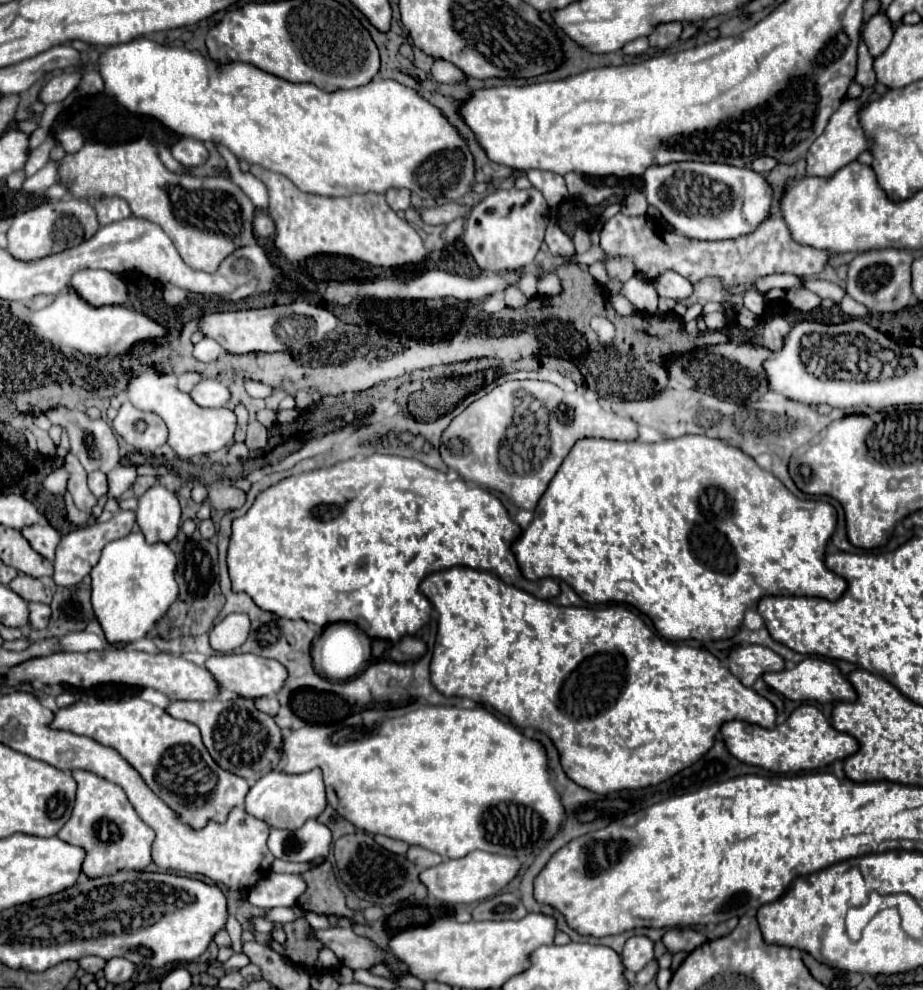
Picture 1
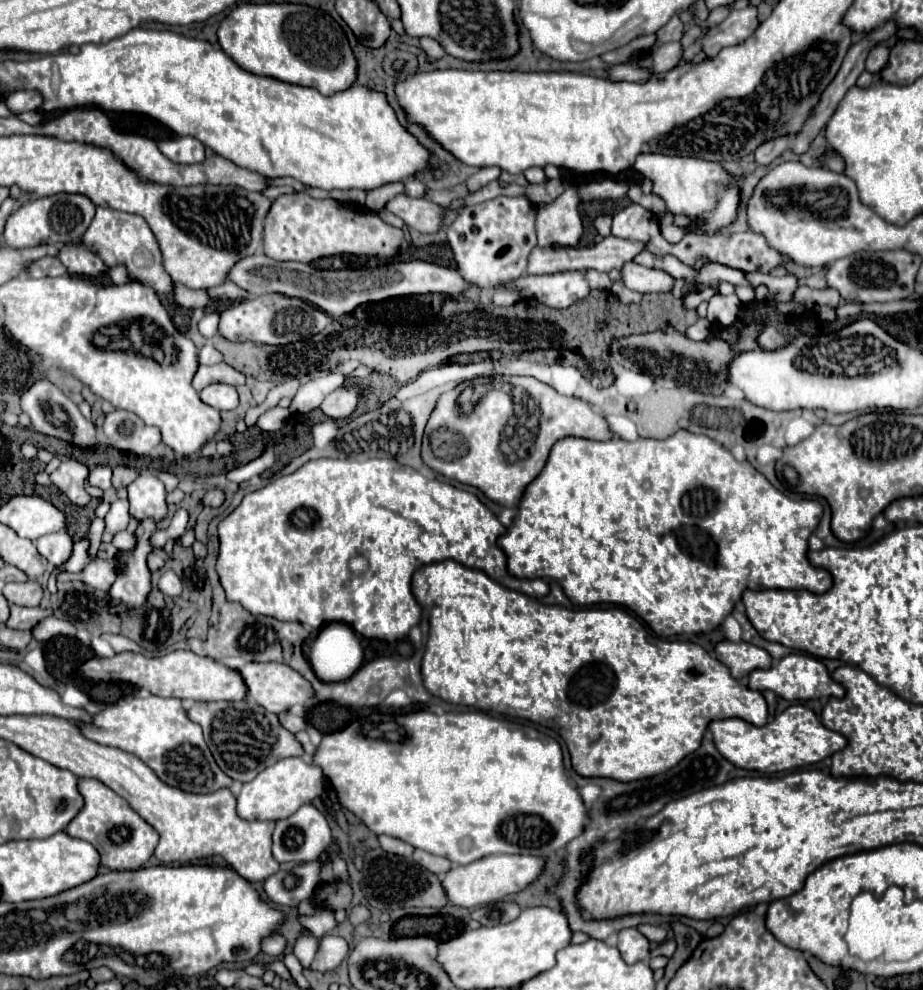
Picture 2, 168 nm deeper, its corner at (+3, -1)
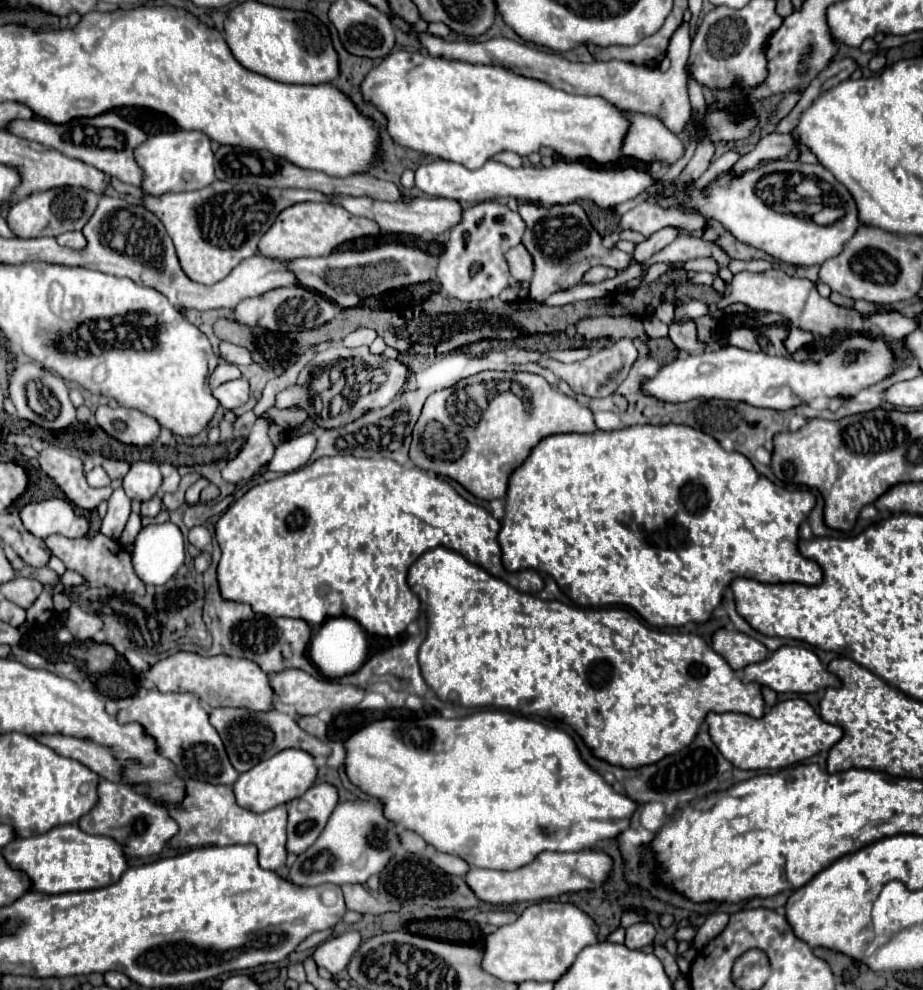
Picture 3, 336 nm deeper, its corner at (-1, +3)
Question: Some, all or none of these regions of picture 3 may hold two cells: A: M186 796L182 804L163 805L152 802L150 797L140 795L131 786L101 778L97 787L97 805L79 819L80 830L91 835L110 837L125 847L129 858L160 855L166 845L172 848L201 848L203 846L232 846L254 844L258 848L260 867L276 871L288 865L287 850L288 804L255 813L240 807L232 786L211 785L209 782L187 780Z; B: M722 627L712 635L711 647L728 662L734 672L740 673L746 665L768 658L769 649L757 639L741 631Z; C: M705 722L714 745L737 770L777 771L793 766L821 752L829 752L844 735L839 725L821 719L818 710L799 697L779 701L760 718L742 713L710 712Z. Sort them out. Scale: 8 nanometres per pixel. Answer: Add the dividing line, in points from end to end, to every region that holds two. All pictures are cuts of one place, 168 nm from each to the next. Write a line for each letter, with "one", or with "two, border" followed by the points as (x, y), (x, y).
A: two, border (161, 805), (167, 810), (169, 816), (178, 827), (176, 834), (168, 842), (169, 844)
B: one
C: one

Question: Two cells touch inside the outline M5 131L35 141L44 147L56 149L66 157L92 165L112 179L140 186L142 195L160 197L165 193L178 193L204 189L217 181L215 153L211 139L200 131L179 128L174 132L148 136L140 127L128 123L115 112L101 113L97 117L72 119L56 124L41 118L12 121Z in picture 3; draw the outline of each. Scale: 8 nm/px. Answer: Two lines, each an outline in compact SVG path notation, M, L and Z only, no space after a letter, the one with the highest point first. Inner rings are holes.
M113 111L101 113L97 117L72 119L63 124L52 123L37 117L16 120L12 121L5 131L13 133L25 141L35 141L44 147L56 149L66 157L82 161L86 165L92 165L105 173L107 177L118 179L122 183L130 183L130 185L138 187L144 179L142 169L136 163L133 152L134 148L147 139L148 135L140 125L128 123Z
M179 128L174 132L147 136L143 143L134 148L134 158L142 169L144 179L140 184L142 195L160 197L165 193L178 193L204 189L217 181L215 174L215 153L211 139L200 131L186 131Z

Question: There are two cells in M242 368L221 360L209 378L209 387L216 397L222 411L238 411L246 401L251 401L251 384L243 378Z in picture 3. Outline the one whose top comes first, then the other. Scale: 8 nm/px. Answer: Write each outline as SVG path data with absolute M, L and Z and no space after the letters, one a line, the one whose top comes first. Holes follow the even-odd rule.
M221 360L209 378L209 387L213 390L215 387L233 381L233 379L241 379L243 376L242 368L238 368L233 363Z
M243 377L215 387L212 393L223 408L222 411L238 411L236 407L242 407L248 401L248 397L250 401L252 399L251 384Z

